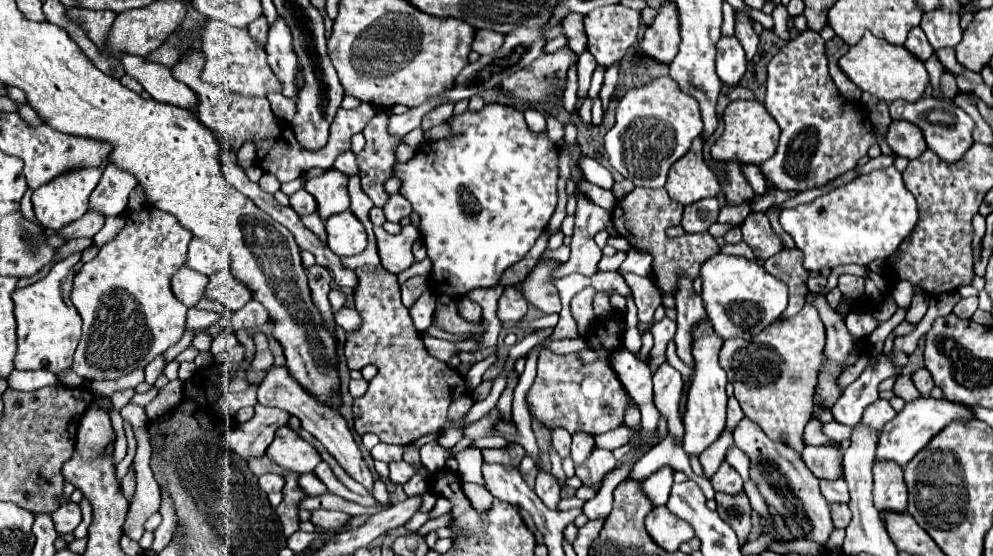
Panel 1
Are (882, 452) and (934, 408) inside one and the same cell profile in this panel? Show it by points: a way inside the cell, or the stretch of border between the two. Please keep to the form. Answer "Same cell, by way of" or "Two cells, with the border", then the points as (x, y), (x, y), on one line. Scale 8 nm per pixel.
Same cell, by way of (904, 444)

